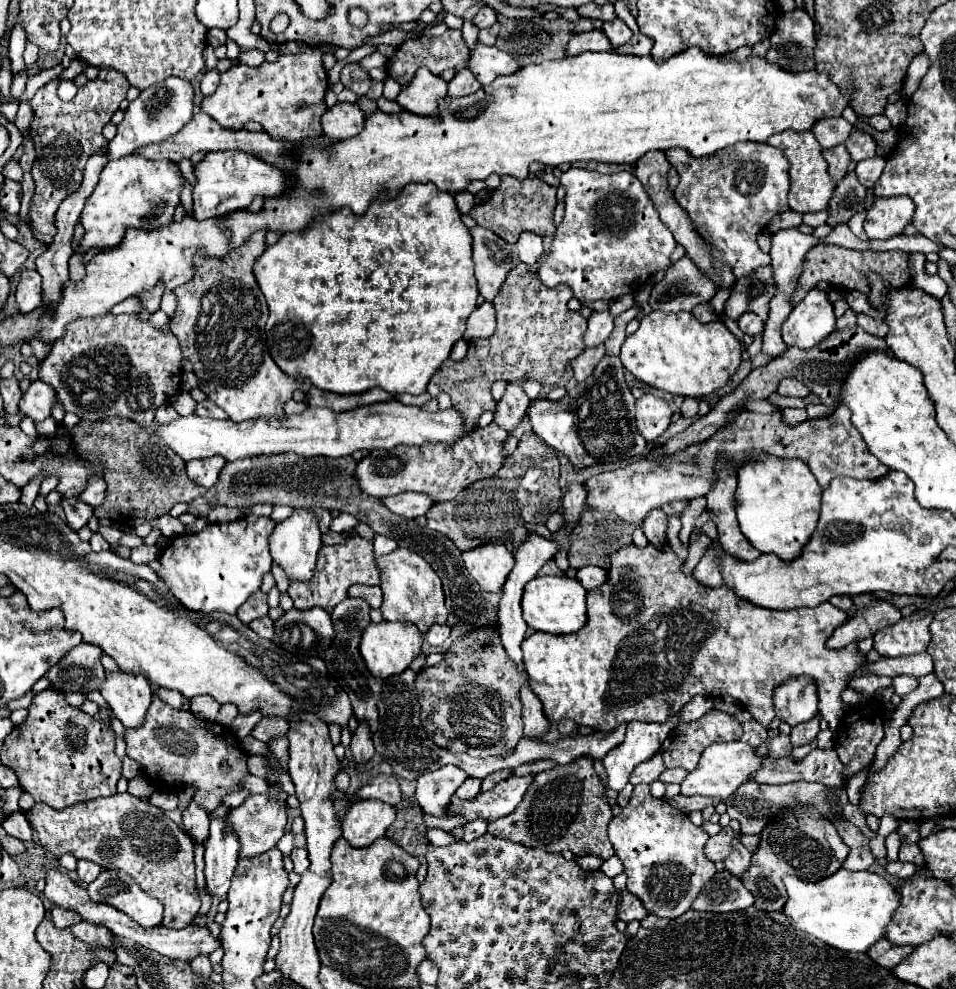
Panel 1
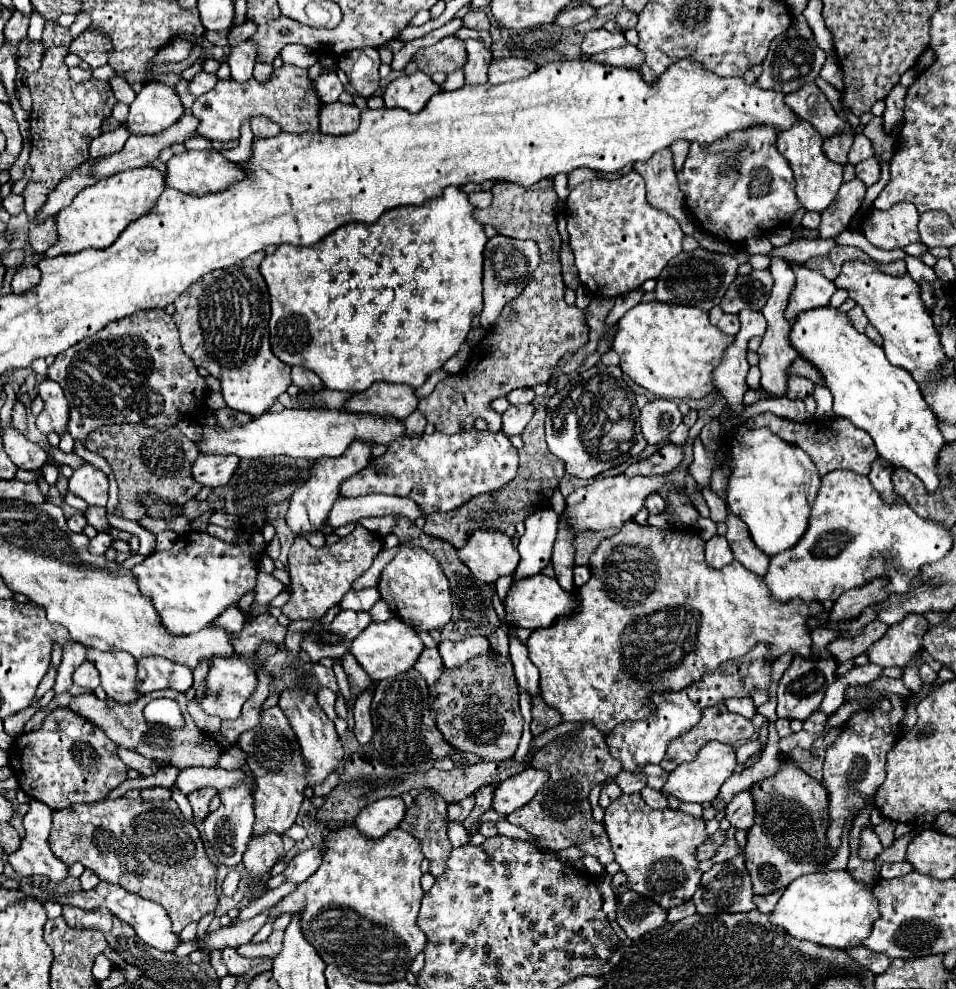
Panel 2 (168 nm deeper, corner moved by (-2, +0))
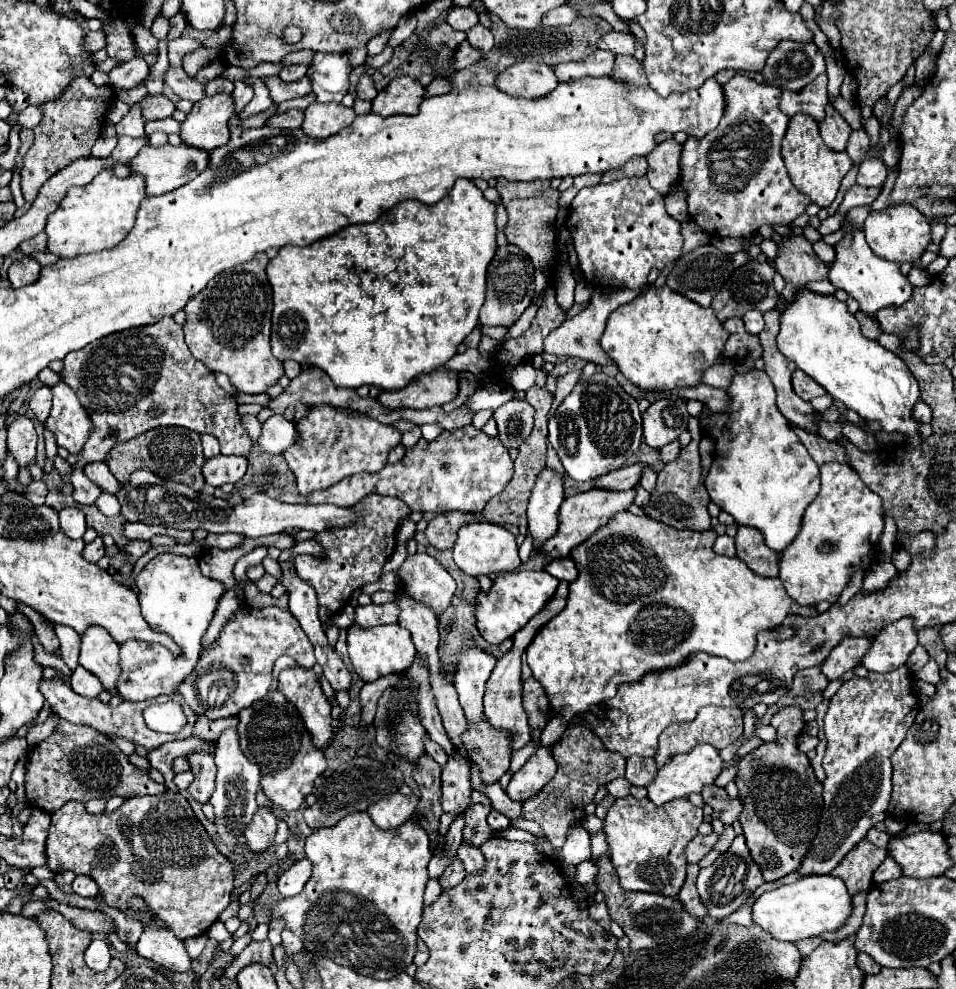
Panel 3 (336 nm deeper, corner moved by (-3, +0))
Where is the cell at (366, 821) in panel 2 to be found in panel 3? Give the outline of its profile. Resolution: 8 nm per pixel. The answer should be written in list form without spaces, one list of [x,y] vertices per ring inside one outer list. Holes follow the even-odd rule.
[[[395,792],[389,798],[383,798],[375,804],[371,804],[367,808],[367,812],[379,828],[387,830],[387,828],[397,828],[399,824],[409,820],[415,812],[417,802],[419,802],[419,798],[415,794],[403,796],[401,792]]]

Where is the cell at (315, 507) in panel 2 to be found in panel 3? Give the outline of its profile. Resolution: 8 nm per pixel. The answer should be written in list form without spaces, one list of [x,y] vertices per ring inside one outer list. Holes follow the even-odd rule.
[[[329,404],[309,406],[309,412],[303,420],[295,424],[297,444],[291,444],[283,456],[297,478],[299,494],[325,490],[347,476],[359,472],[379,472],[389,458],[389,452],[401,444],[401,432],[393,426],[385,426],[363,412],[337,410]]]

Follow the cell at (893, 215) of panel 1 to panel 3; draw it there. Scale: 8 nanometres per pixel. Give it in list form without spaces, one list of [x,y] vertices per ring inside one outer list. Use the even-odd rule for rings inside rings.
[[[897,204],[887,210],[881,210],[881,212],[869,212],[869,216],[863,224],[863,232],[867,236],[867,244],[871,246],[871,250],[877,256],[897,262],[897,264],[917,262],[921,258],[921,254],[925,252],[927,244],[931,242],[929,220],[911,204]]]

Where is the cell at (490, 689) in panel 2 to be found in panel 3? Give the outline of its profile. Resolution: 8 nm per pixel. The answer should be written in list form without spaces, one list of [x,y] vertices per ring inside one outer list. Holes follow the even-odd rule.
[[[487,720],[477,724],[477,728],[469,726],[461,740],[467,748],[469,758],[473,760],[473,764],[477,764],[481,780],[485,784],[497,782],[509,770],[509,736],[505,736],[505,732],[489,728]]]

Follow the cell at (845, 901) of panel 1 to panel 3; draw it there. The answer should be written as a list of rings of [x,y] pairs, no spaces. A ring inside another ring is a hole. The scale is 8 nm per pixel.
[[[801,876],[793,884],[779,886],[761,894],[751,906],[751,916],[757,926],[777,940],[799,942],[803,938],[833,932],[845,924],[853,910],[851,896],[841,878],[833,876]]]

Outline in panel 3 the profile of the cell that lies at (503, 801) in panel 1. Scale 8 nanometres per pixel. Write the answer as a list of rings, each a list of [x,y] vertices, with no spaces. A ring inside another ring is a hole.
[[[539,746],[537,752],[525,762],[525,766],[513,774],[507,796],[517,802],[525,802],[527,798],[541,792],[541,788],[555,776],[557,762],[553,760],[553,754],[549,748]]]

